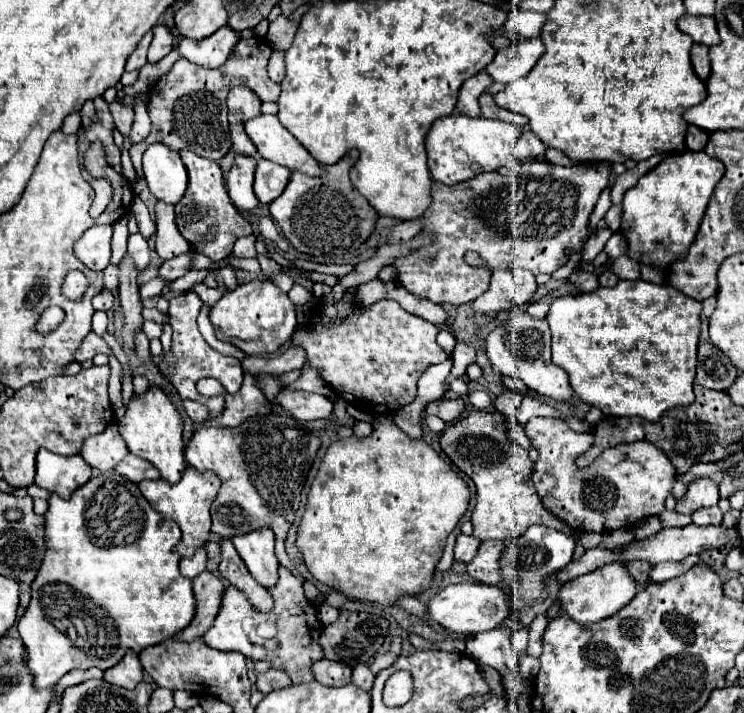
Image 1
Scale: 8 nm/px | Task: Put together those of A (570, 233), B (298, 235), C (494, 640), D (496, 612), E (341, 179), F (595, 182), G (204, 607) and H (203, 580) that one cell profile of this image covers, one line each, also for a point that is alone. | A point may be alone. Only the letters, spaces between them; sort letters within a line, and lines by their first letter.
A F
B E
C
D
G H

